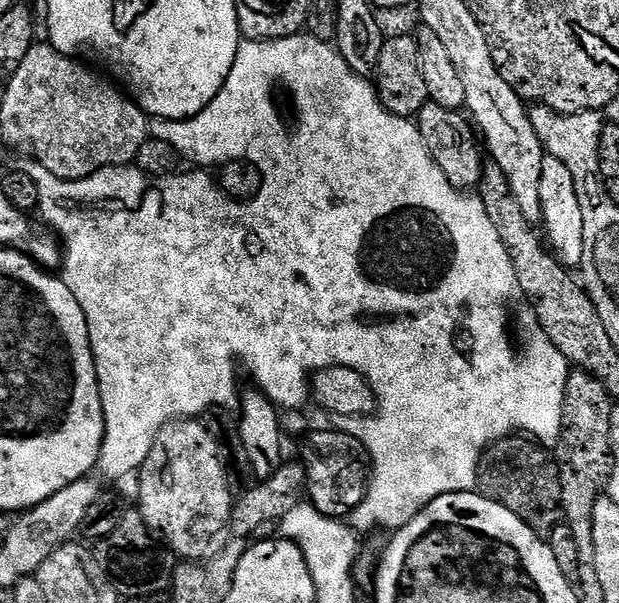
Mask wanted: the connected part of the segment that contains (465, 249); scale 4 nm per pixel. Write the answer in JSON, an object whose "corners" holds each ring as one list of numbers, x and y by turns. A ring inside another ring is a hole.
{"corners":[[303,32,303,33,300,33,300,34,293,34,293,35,292,35,292,36,288,36,288,37,287,37,287,38,283,38,283,39,281,39,281,40,279,40,279,41,276,41,276,42,257,42,257,43,255,43,255,44,242,44,242,45,239,45,239,47,238,47,238,51,237,51,237,52,236,52,236,60,235,60,235,61,234,61,234,63,233,63,233,64,232,64,232,72,228,72,228,80,224,80,224,88,220,88,220,92,216,92,216,96,215,96,215,97,214,97,214,99,213,99,213,100,212,100,212,104,208,104,208,105,207,105,207,106,205,106,205,107,204,107,204,108,203,108,203,109,202,109,202,110,201,110,201,111,200,111,200,113,198,113,198,114,197,114,197,115,196,115,196,116,192,116,192,117,191,117,191,118,167,118,167,119,165,119,165,120,154,120,154,121,151,121,151,122,150,122,150,132,149,132,149,137,151,137,151,138,159,138,159,139,160,139,160,140,164,140,164,141,165,141,165,142,167,142,167,143,168,143,168,144,172,144,172,148,176,148,176,152,177,152,177,153,178,153,178,156,179,156,179,159,182,159,182,160,185,160,185,161,186,161,186,158,187,158,187,160,188,160,188,161,190,161,190,162,195,162,195,164,196,164,196,165,198,165,198,166,215,166,215,168,221,168,221,167,223,167,223,166,225,166,225,165,226,165,226,163,227,163,227,162,251,162,251,163,252,163,252,164,256,164,256,168,260,168,260,172,261,172,261,173,262,173,262,176,263,176,263,179,265,179,265,178,266,178,266,177,267,177,267,176,268,176,268,175,269,175,269,174,286,174,286,182,264,182,264,185,263,185,263,186,262,186,262,187,261,187,261,188,260,188,260,192,259,192,259,193,258,193,258,195,256,195,256,196,255,196,255,197,254,197,254,198,251,198,251,199,250,199,250,201,249,201,249,202,236,202,236,201,234,201,234,199,233,199,233,198,230,198,230,197,228,197,228,195,226,195,226,193,225,193,225,192,224,192,224,191,222,191,222,188,221,188,221,186,219,186,219,185,218,185,218,183,217,183,217,181,215,181,215,179,214,179,214,178,213,178,213,177,211,177,211,178,209,178,209,176,208,176,208,175,206,175,206,174,185,174,185,172,179,172,179,173,176,173,176,174,171,174,171,175,170,175,170,177,168,177,168,178,152,178,152,177,150,177,150,175,148,175,148,174,144,174,144,173,142,173,142,171,141,171,141,170,139,170,139,169,138,169,138,167,137,167,137,165,134,165,134,164,131,164,131,165,128,165,128,166,109,166,109,167,108,167,108,168,104,168,104,169,103,169,103,170,101,170,101,171,100,171,100,172,96,172,96,173,95,173,95,174,93,174,93,175,92,175,92,176,88,176,88,177,87,177,87,178,81,178,81,179,80,179,80,180,64,180,64,179,63,179,63,178,61,178,61,177,60,177,60,176,52,176,52,172,48,172,48,168,44,168,44,167,43,167,43,166,42,166,42,165,41,165,41,164,40,164,40,163,39,163,39,162,35,162,35,161,33,161,33,160,26,160,26,161,23,161,23,163,21,163,21,166,20,166,20,168,21,168,21,170,23,170,23,171,24,171,24,173,25,173,25,174,27,174,27,175,28,175,28,176,32,176,32,180,36,180,36,184,37,184,37,185,38,185,38,191,39,191,39,192,40,192,40,200,39,200,39,201,38,201,38,210,39,210,39,211,40,211,40,215,41,215,41,214,42,214,42,218,43,218,43,219,42,219,42,218,41,218,41,221,42,221,42,222,43,222,43,223,45,223,45,225,46,225,46,226,47,226,47,227,49,227,49,229,51,229,51,230,53,230,53,231,54,231,54,233,55,233,55,234,57,234,57,235,58,235,58,237,59,237,59,239,60,239,60,242,61,242,61,245,62,245,62,246,63,246,63,247,64,247,64,257,63,257,63,259,62,259,62,265,61,265,61,267,60,267,60,277,61,277,61,280,62,280,62,282,63,282,63,283,64,283,64,284,68,284,68,288,69,288,69,289,70,289,70,291,71,291,71,292,72,292,72,296,76,296,76,304,80,304,80,308,84,308,84,320,88,320,88,336,89,336,89,337,90,337,90,343,91,343,91,344,92,344,92,356,93,356,93,357,94,357,94,363,95,363,95,364,96,364,96,380,97,380,97,381,98,381,98,383,99,383,99,384,100,384,100,396,101,396,101,397,102,397,102,403,103,403,103,404,104,404,104,440,103,440,103,441,102,441,102,451,101,451,101,452,100,452,100,456,99,456,99,457,98,457,98,464,97,464,97,469,98,469,98,470,99,470,99,471,101,471,101,470,102,470,102,474,103,474,103,476,104,476,104,477,106,477,106,478,126,478,126,477,128,477,128,476,129,476,129,474,130,474,130,473,131,473,131,474,130,474,130,477,131,477,131,475,133,475,133,474,134,474,134,473,135,473,135,472,137,472,137,471,139,471,139,470,141,470,141,469,142,469,142,465,143,465,143,464,144,464,144,460,148,460,148,452,152,452,152,444,153,444,153,443,154,443,154,441,155,441,155,440,156,440,156,436,157,436,157,435,158,435,158,434,159,434,159,433,160,433,160,432,161,432,161,430,162,430,162,427,163,427,163,426,166,426,166,425,168,425,168,424,169,424,169,423,170,423,170,422,172,422,172,421,175,421,175,420,181,420,181,419,184,419,184,418,193,418,193,419,197,419,197,418,198,418,198,417,199,417,199,416,202,416,202,415,205,415,205,413,206,413,206,411,207,411,207,410,210,410,210,409,212,409,212,408,213,408,213,407,214,407,214,406,224,406,224,407,227,407,227,408,234,408,234,407,237,407,237,406,238,406,238,405,239,405,239,402,240,402,240,389,239,389,239,390,238,390,238,362,243,362,243,364,244,364,244,365,246,365,246,366,247,366,247,368,248,368,248,369,250,369,250,374,251,374,251,376,252,376,252,377,254,377,254,382,255,382,255,384,256,384,256,385,258,385,258,386,255,386,255,387,257,387,257,389,258,389,258,390,259,390,259,391,261,391,261,393,263,393,263,394,265,394,265,395,266,395,266,397,267,397,267,398,269,398,269,399,270,399,270,401,271,401,271,402,273,402,273,403,274,403,274,405,275,405,275,406,277,406,277,407,279,407,279,408,281,408,281,409,282,409,282,411,281,411,281,412,280,412,280,413,279,413,279,418,280,418,280,420,281,420,281,430,282,430,282,432,283,432,283,435,286,435,286,436,290,436,290,434,299,434,299,436,302,436,302,435,305,435,305,434,306,434,306,433,309,433,309,432,310,432,310,431,311,431,311,428,312,428,312,425,311,425,311,426,310,426,310,420,309,420,309,418,308,418,308,417,307,417,307,416,306,416,306,415,305,415,305,414,304,414,304,413,303,413,303,412,302,412,302,411,300,411,300,410,298,410,298,409,296,409,296,408,297,408,297,406,302,406,302,405,304,405,304,404,305,404,305,402,308,402,308,399,309,399,309,398,310,398,310,397,311,397,311,392,310,392,310,379,311,379,311,377,312,377,312,375,313,375,313,373,314,373,314,371,315,371,315,370,323,370,323,369,324,369,324,368,328,368,328,367,329,367,329,366,343,366,343,367,344,367,344,368,352,368,352,369,353,369,353,370,355,370,355,371,356,371,356,372,360,372,360,373,361,373,361,374,362,374,362,375,364,375,364,376,365,376,365,377,366,377,366,383,367,383,367,384,369,384,369,385,370,385,370,387,371,387,371,388,372,388,372,389,374,389,374,397,375,397,375,399,377,399,377,401,378,401,378,402,379,402,379,403,380,403,380,413,379,413,379,414,378,414,378,415,377,415,377,418,378,418,378,417,379,417,379,418,378,418,378,450,379,450,379,454,376,454,376,494,377,494,377,490,378,490,378,498,379,498,379,502,373,502,373,500,370,500,370,501,364,501,364,502,362,502,362,503,361,503,361,504,359,504,359,505,358,505,358,507,357,507,357,508,355,508,355,510,354,510,354,511,353,511,353,512,351,512,351,513,350,513,350,514,349,514,349,516,348,516,348,523,349,523,349,522,350,522,350,526,351,526,351,528,352,528,352,529,354,529,354,530,359,530,359,532,360,532,360,533,362,533,362,534,370,534,370,533,372,533,372,532,373,532,373,530,378,530,378,529,382,529,382,530,386,530,386,531,385,531,385,532,393,532,393,531,396,531,396,530,398,530,398,529,399,529,399,528,400,528,400,527,401,527,401,526,403,526,403,525,404,525,404,524,408,524,408,523,409,523,409,522,410,522,410,521,411,521,411,520,413,520,413,518,414,518,414,517,415,517,415,516,417,516,417,515,418,515,418,514,419,514,419,513,420,513,420,512,421,512,421,511,422,511,422,509,423,509,423,508,424,508,424,507,425,507,425,506,427,506,427,505,428,505,428,504,432,504,432,500,436,500,436,499,437,499,437,498,439,498,439,497,440,497,440,496,444,496,444,495,445,495,445,494,468,494,468,493,471,493,471,491,473,491,473,490,474,490,474,489,475,489,475,487,477,487,477,485,478,485,478,465,479,465,479,464,480,464,480,460,481,460,481,459,482,459,482,453,484,453,484,452,485,452,485,451,486,451,486,449,485,449,485,448,484,448,484,445,485,445,485,443,486,443,486,442,487,442,487,440,489,440,489,439,490,439,490,438,498,438,498,437,499,437,499,436,500,436,500,435,501,435,501,434,502,434,502,433,504,433,504,431,505,431,505,430,510,430,510,429,512,429,512,428,525,428,525,430,527,430,527,431,529,431,529,432,532,432,532,433,533,433,533,435,535,435,535,436,540,436,540,440,541,440,541,441,542,441,542,443,544,443,544,444,545,444,545,445,546,445,546,446,547,446,547,447,550,447,550,448,554,448,554,447,557,447,557,444,558,444,558,437,559,437,559,436,560,436,560,432,561,432,561,431,562,431,562,405,563,405,563,404,564,404,564,392,565,392,565,391,566,391,566,381,567,381,567,380,568,380,568,376,569,376,569,375,570,375,570,371,571,371,571,369,572,369,572,367,571,367,571,365,570,365,570,363,569,363,569,362,567,362,567,361,566,361,566,358,565,358,565,357,564,357,564,356,560,356,560,352,556,352,556,348,555,348,555,347,554,347,554,345,552,345,552,343,550,343,550,341,548,341,548,339,547,339,547,338,545,338,545,337,544,337,544,336,543,336,543,335,542,335,542,333,541,333,541,332,538,332,538,333,535,333,535,338,534,338,534,346,530,346,530,347,528,347,528,348,527,348,527,350,526,350,526,355,524,355,524,356,523,356,523,358,518,358,518,354,517,354,517,352,516,352,516,351,514,351,514,346,513,346,513,344,512,344,512,343,510,343,510,330,509,330,509,326,510,326,510,322,509,322,509,320,508,320,508,319,506,319,506,305,508,305,508,304,509,304,509,302,510,302,510,301,512,301,512,300,513,300,513,298,514,298,514,294,515,294,515,298,516,298,516,291,517,291,517,290,518,290,518,281,517,281,517,280,516,280,516,272,515,272,515,271,514,271,514,269,513,269,513,268,512,268,512,260,511,260,511,259,510,259,510,257,509,257,509,256,508,256,508,248,504,248,504,240,500,240,500,235,498,235,498,233,497,233,497,232,496,232,496,228,495,228,495,227,494,227,494,225,492,225,492,220,488,220,488,212,484,212,484,204,483,204,483,203,482,203,482,201,480,201,480,200,479,200,479,198,478,198,478,197,476,197,476,196,471,196,471,195,470,195,470,194,469,194,469,193,466,193,466,192,463,192,463,191,461,191,461,190,457,190,457,188,456,188,456,187,455,187,455,186,453,186,453,185,452,185,452,184,448,184,448,176,444,176,444,172,440,172,440,168,439,168,439,167,438,167,438,165,437,165,437,164,435,164,435,163,434,163,434,161,433,161,433,160,432,160,432,156,431,156,431,155,430,155,430,153,429,153,429,152,428,152,428,148,427,148,427,147,426,147,426,145,425,145,425,144,424,144,424,140,423,140,423,139,422,139,422,137,421,137,421,136,420,136,420,132,419,132,419,131,418,131,418,128,417,128,417,125,415,125,415,123,414,123,414,122,413,122,413,121,411,121,411,119,409,119,409,118,401,118,401,117,400,117,400,116,396,116,396,115,395,115,395,114,390,114,390,113,389,113,389,112,388,112,388,111,386,111,386,110,385,110,385,108,383,108,383,106,382,106,382,105,381,105,381,104,380,104,380,100,379,100,379,99,378,99,378,91,377,91,377,89,375,89,375,87,374,87,374,86,373,86,373,85,371,85,371,83,370,83,370,82,369,82,369,81,367,81,367,79,364,79,364,78,361,78,361,77,360,77,360,76,359,76,359,74,357,74,357,73,356,73,356,72,352,72,352,68,348,68,348,64,344,64,344,60,343,60,343,59,342,59,342,57,341,57,341,56,339,56,339,54,338,54,338,52,337,52,337,49,335,49,335,47,334,47,334,46,333,46,333,45,331,45,331,43,329,43,329,42,321,42,321,40,319,40,319,39,316,39,316,38,314,38,314,37,313,37,313,35,311,35,311,34,310,34,310,33,307,33,307,32],[260,50,268,50,268,58,266,58,266,62,264,62,264,60,262,60,262,58,260,58],[274,54,278,54,278,62,286,62,286,82,290,82,290,91,289,91,289,92,288,92,288,94,289,94,289,97,294,97,294,100,292,100,292,110,302,110,302,134,298,134,298,130,297,130,297,129,296,129,296,127,294,127,294,126,293,126,293,125,291,125,291,126,289,126,289,125,288,125,288,122,287,122,287,119,286,119,286,118,285,118,285,117,282,117,282,116,280,116,280,111,278,111,278,110,277,110,277,108,276,108,276,107,274,107,274,94,276,94,276,87,274,87,274,86,273,86,273,84,272,84,272,83,270,83,270,62,274,62],[276,119,278,119,278,138,274,138,274,134,273,134,273,132,272,132,272,131,273,131,273,124,274,124,274,122,275,122,275,120,276,120],[282,134,290,134,290,143,288,143,288,144,287,144,287,146,285,146,285,144,283,144,283,143,282,143],[286,153,290,153,290,158,291,158,291,160,292,160,292,161,294,161,294,162,298,162,298,161,300,161,300,160,301,160,301,158,302,158,302,170,296,170,296,168,292,168,292,164,290,164,290,158,289,158,289,156,288,156,288,155,286,155]]}

